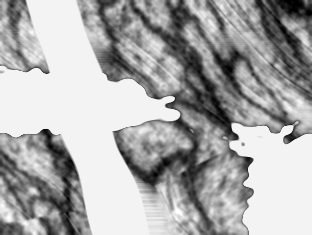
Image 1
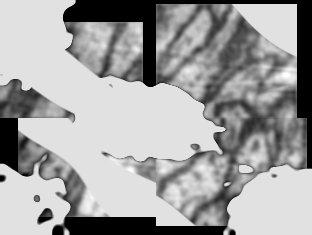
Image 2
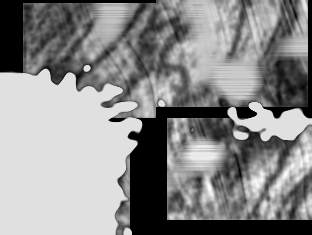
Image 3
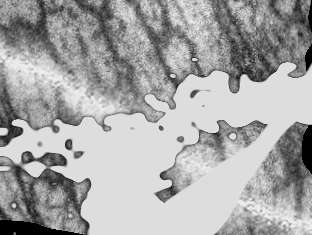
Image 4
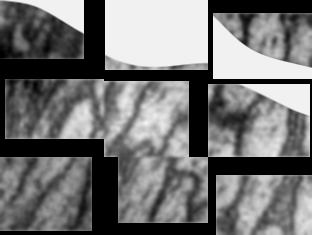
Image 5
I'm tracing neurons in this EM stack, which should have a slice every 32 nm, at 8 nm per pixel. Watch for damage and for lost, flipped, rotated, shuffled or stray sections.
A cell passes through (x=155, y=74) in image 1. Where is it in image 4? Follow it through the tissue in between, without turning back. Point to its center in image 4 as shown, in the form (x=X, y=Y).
(x=77, y=33)

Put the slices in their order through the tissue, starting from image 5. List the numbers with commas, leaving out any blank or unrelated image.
5, 3, 2, 1, 4

